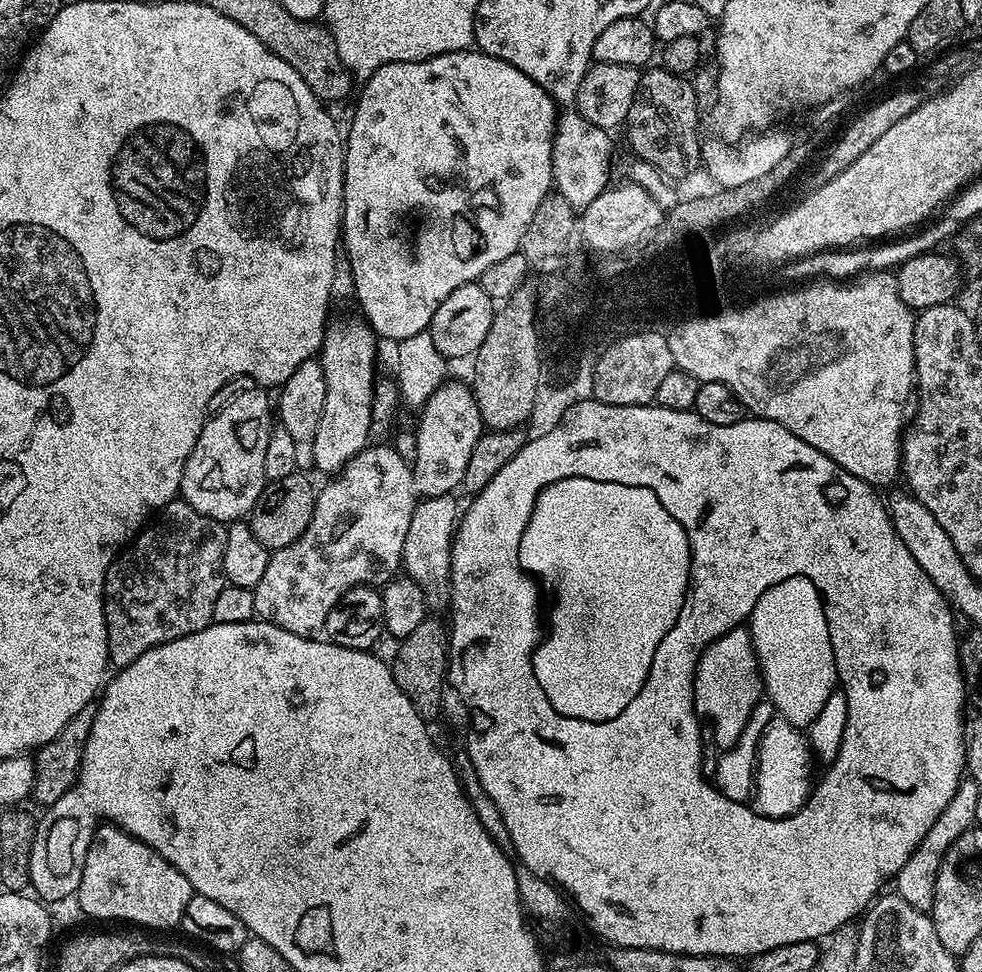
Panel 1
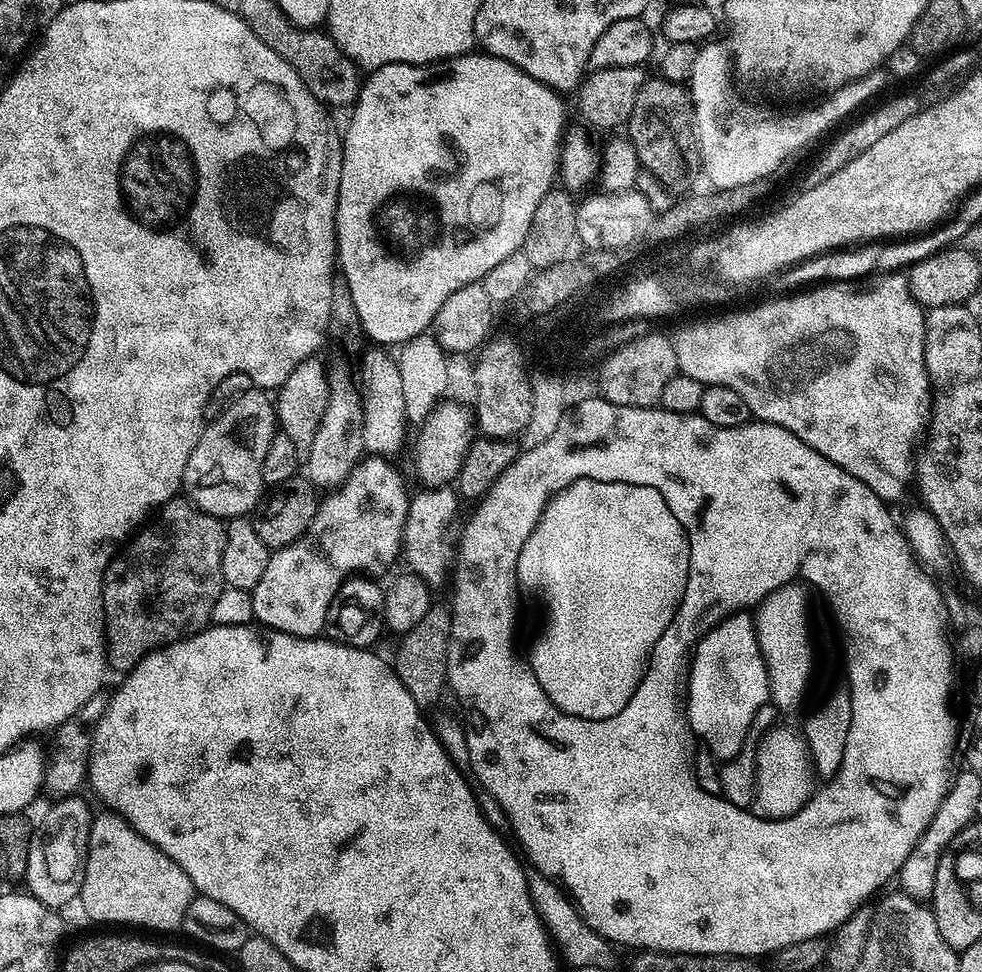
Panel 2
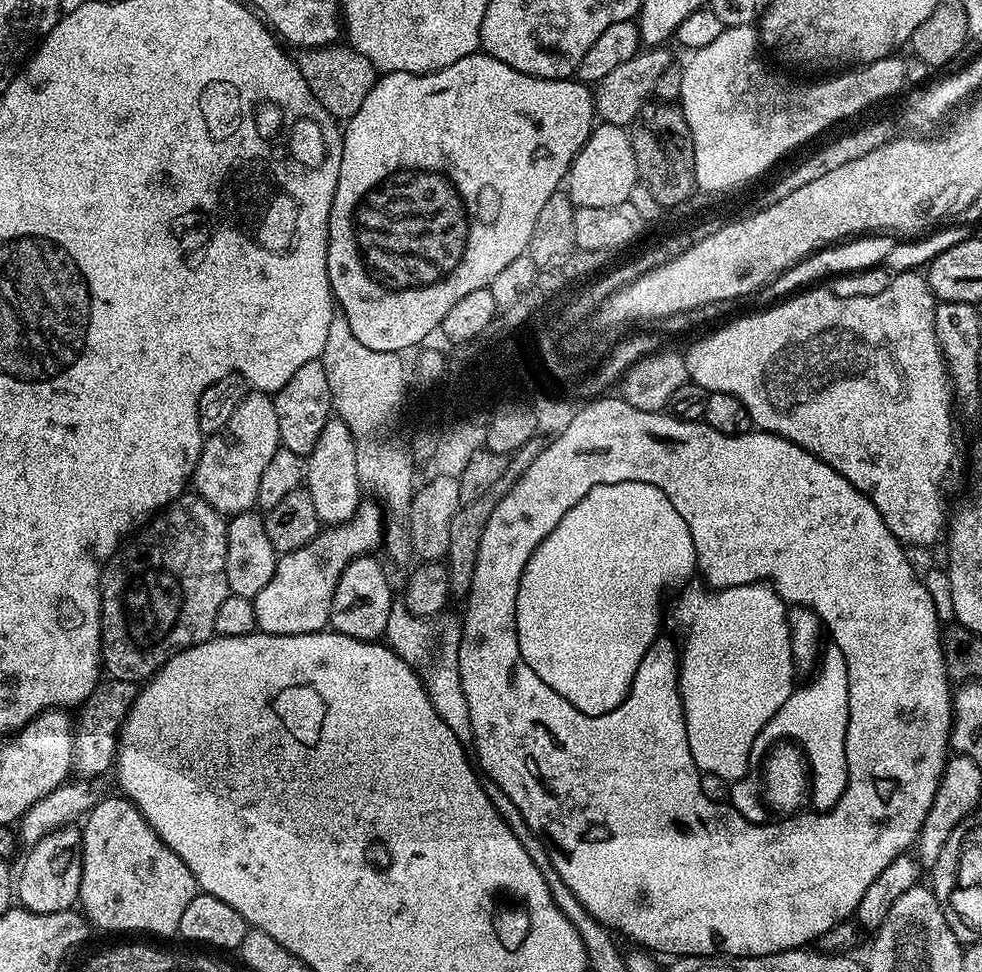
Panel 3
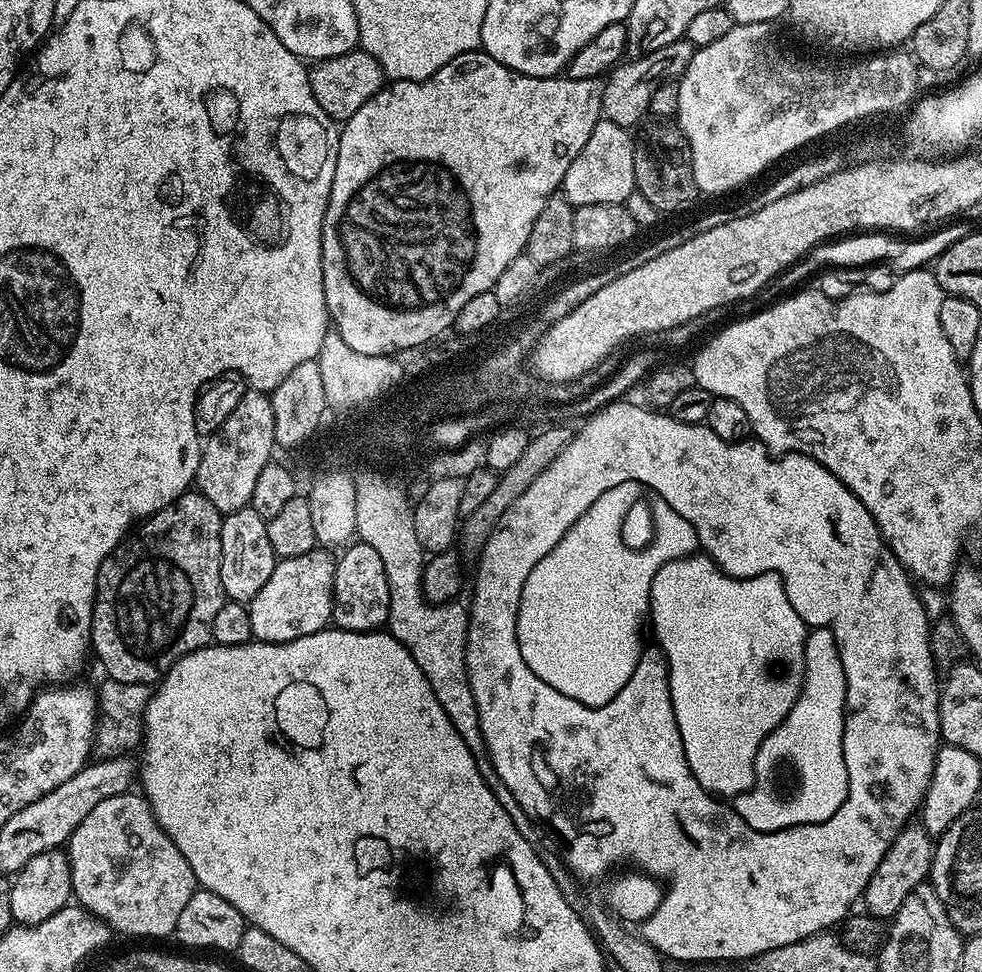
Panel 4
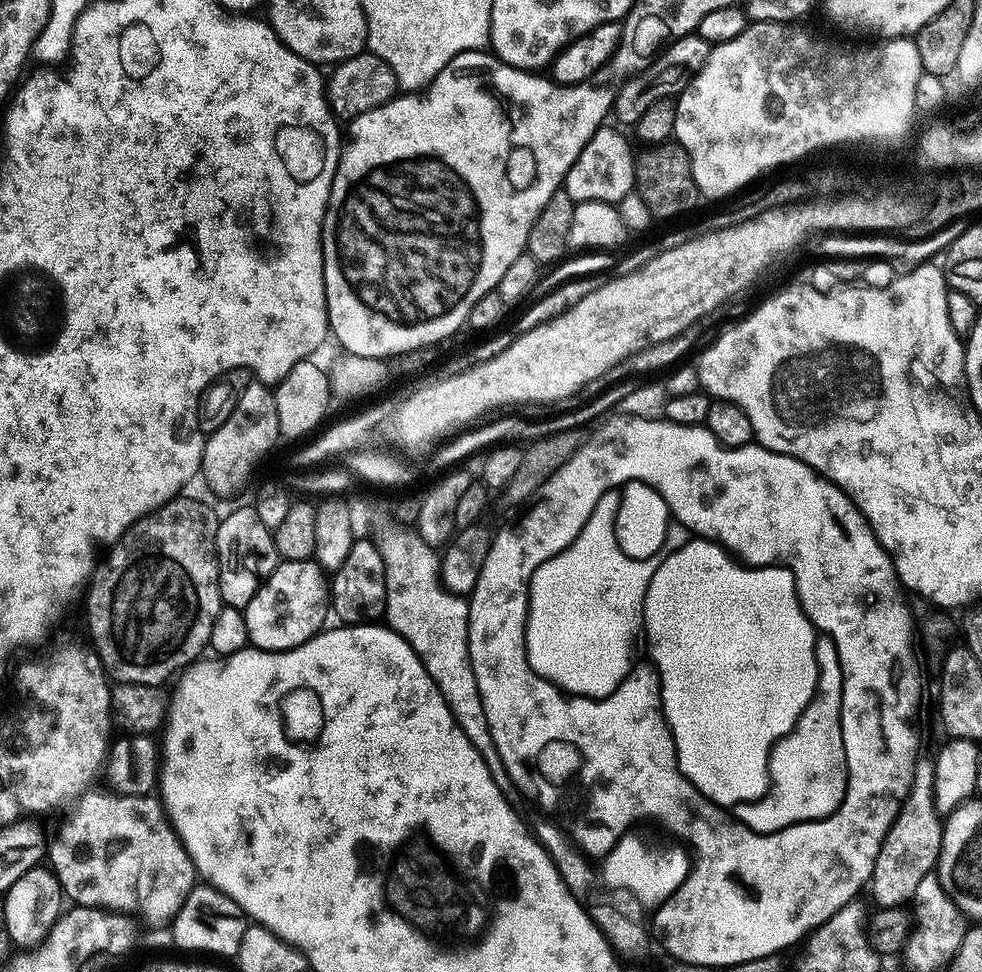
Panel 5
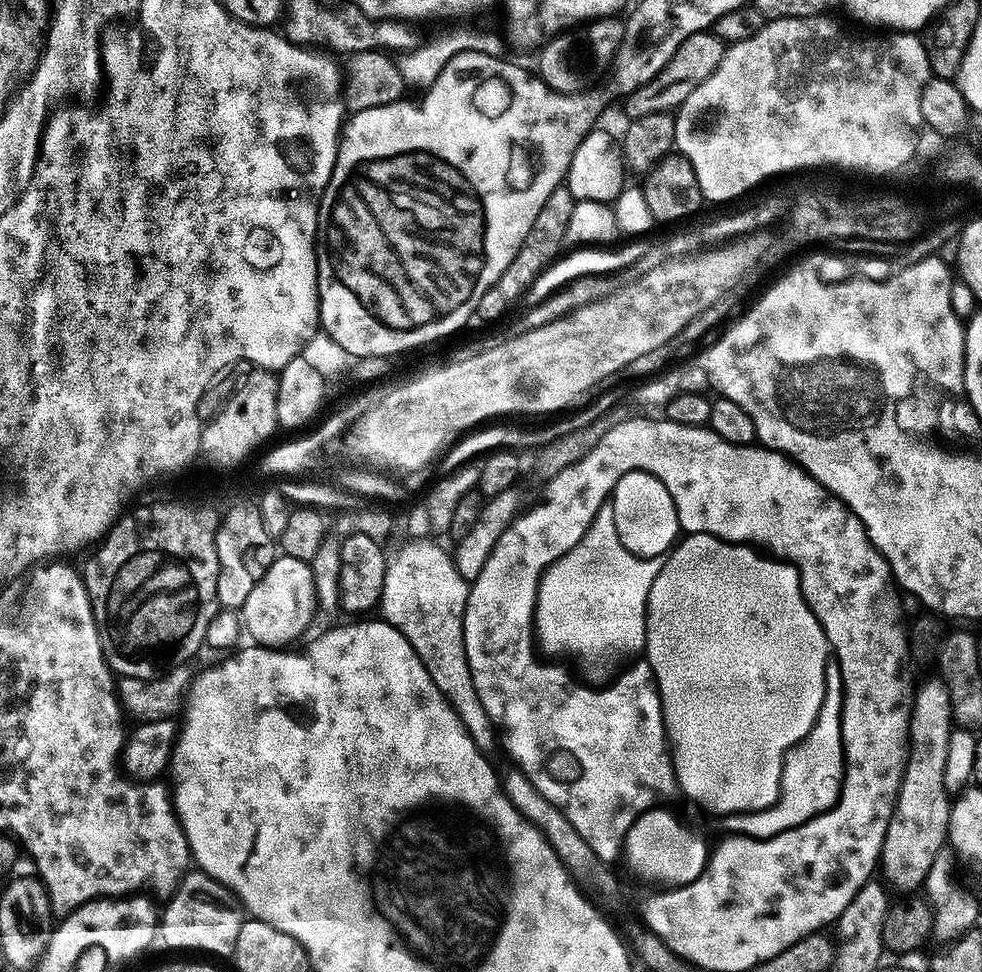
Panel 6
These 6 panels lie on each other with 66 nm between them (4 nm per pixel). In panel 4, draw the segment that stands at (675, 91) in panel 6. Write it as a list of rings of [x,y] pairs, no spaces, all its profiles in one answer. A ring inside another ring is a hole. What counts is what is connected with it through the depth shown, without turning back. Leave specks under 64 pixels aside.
[[[681,38],[662,45],[661,48],[653,48],[645,51],[644,56],[637,60],[625,59],[616,65],[611,72],[607,73],[603,81],[604,93],[602,94],[603,119],[617,123],[626,129],[635,129],[634,126],[643,116],[649,115],[648,107],[650,98],[654,98],[654,90],[666,82],[675,81],[683,76],[690,66],[693,54],[692,43],[687,38]]]

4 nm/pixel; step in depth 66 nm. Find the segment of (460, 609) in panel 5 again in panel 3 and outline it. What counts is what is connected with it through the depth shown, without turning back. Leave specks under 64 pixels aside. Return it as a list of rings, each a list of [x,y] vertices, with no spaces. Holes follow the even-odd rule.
[[[393,603],[390,610],[390,622],[386,622],[386,630],[383,639],[388,647],[393,648],[400,657],[409,665],[415,668],[426,666],[426,674],[424,673],[424,688],[428,692],[430,702],[434,706],[434,710],[438,710],[438,718],[442,718],[442,722],[446,722],[446,726],[450,726],[450,730],[454,730],[454,738],[458,738],[458,742],[462,742],[465,746],[472,744],[472,726],[470,724],[470,706],[466,706],[466,694],[462,686],[462,678],[458,674],[458,646],[460,645],[460,629],[461,625],[456,624],[452,620],[441,619],[437,622],[432,618],[416,616],[409,608],[404,607],[403,603]]]

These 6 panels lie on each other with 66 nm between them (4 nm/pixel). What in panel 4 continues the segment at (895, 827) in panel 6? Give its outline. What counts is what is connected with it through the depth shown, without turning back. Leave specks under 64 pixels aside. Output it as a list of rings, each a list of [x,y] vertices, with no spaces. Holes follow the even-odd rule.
[[[909,823],[908,827],[901,830],[886,850],[882,862],[878,862],[878,870],[874,870],[870,882],[864,887],[862,904],[868,907],[865,908],[867,915],[877,916],[885,922],[891,921],[911,892],[929,879],[933,851],[933,837],[919,823]]]

